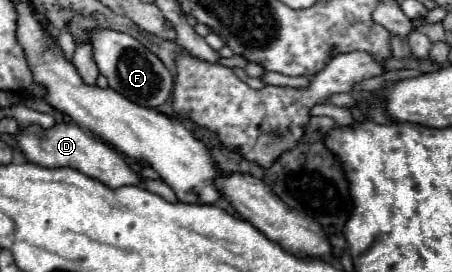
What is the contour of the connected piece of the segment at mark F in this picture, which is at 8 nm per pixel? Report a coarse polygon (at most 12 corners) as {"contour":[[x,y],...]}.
{"contour":[[88,29],[98,71],[142,107],[174,89],[162,61],[140,41]]}

